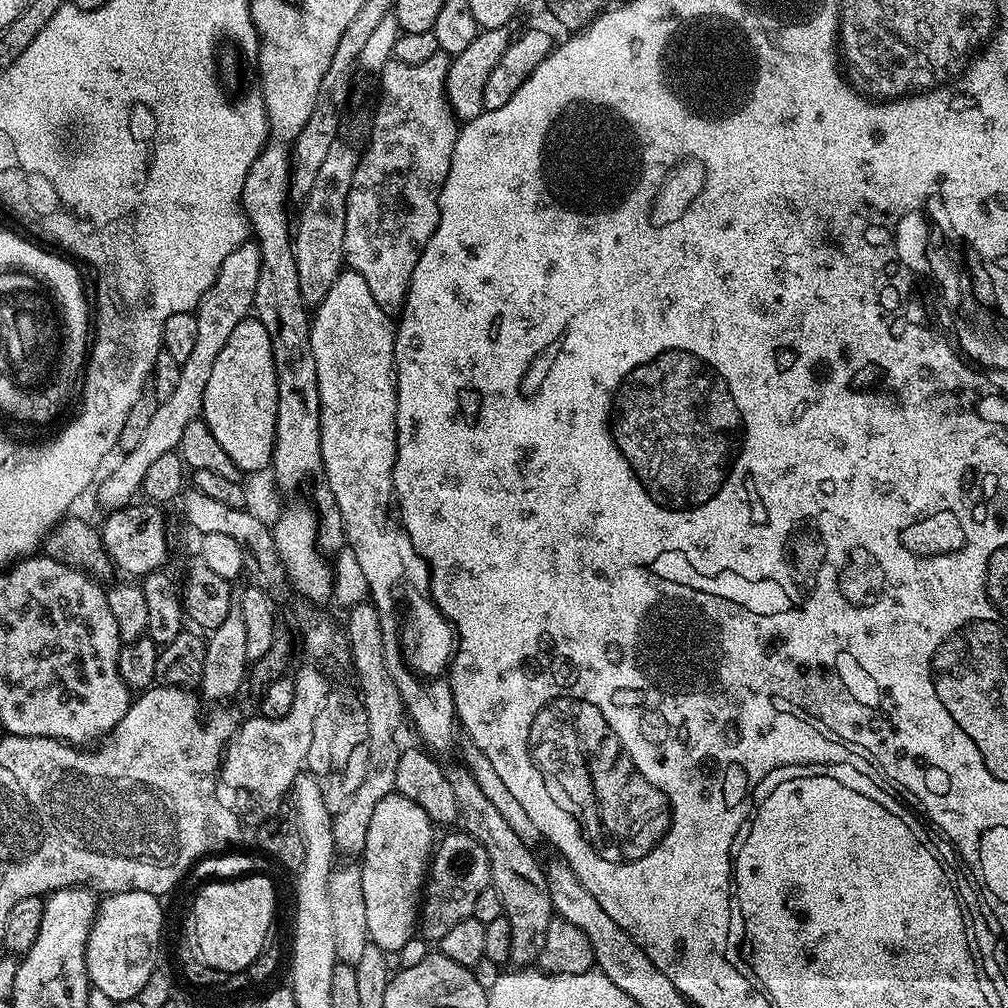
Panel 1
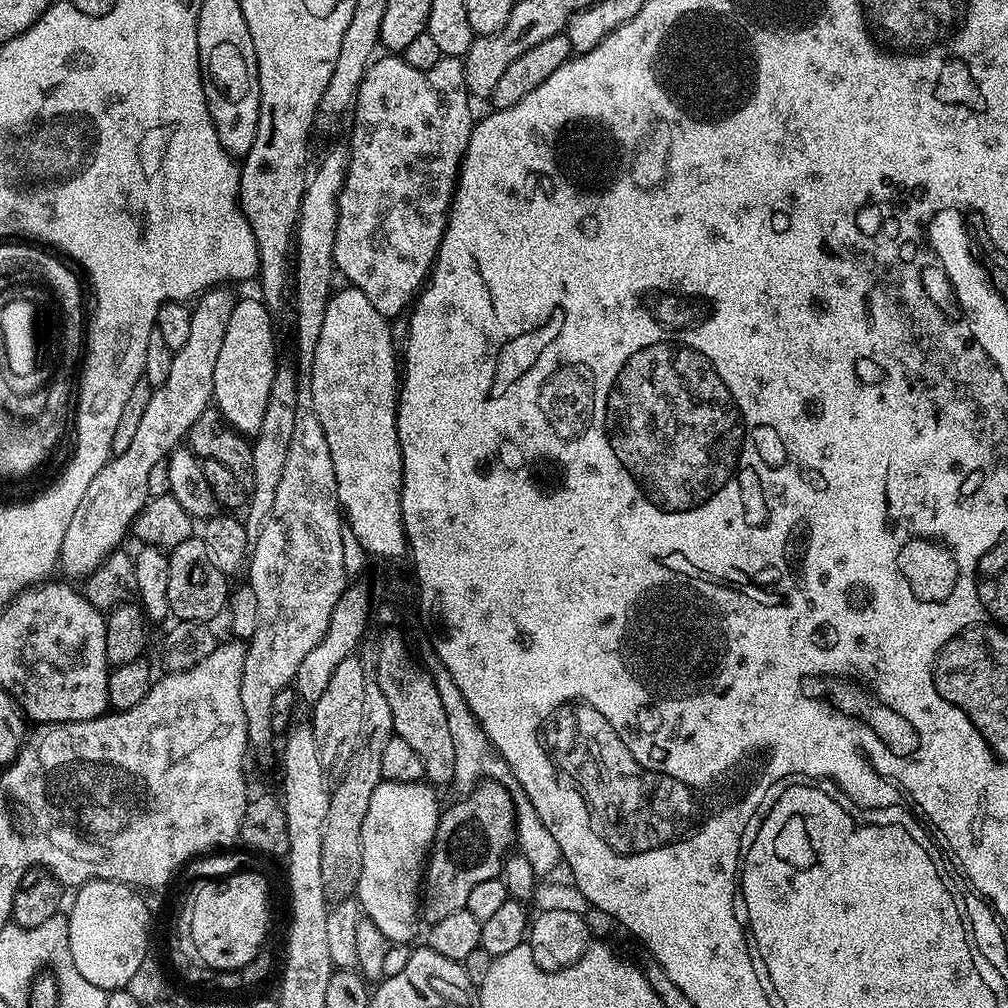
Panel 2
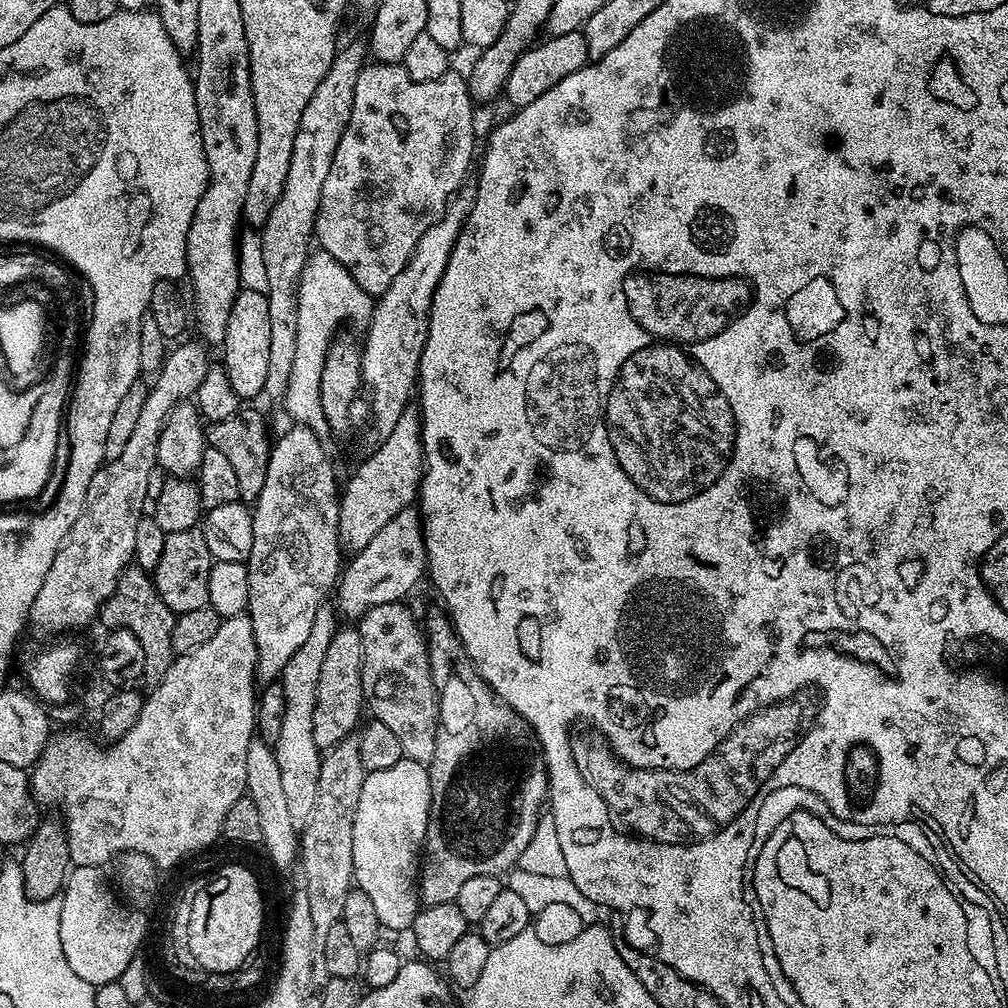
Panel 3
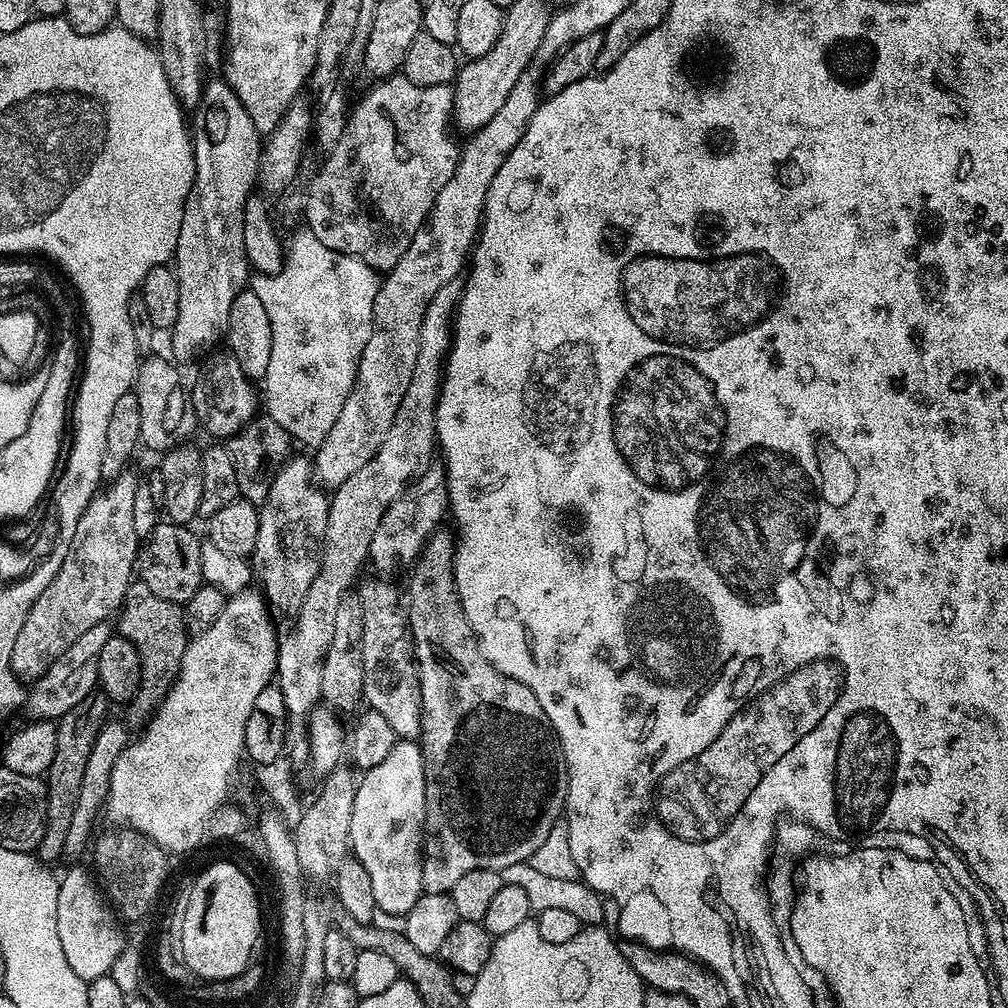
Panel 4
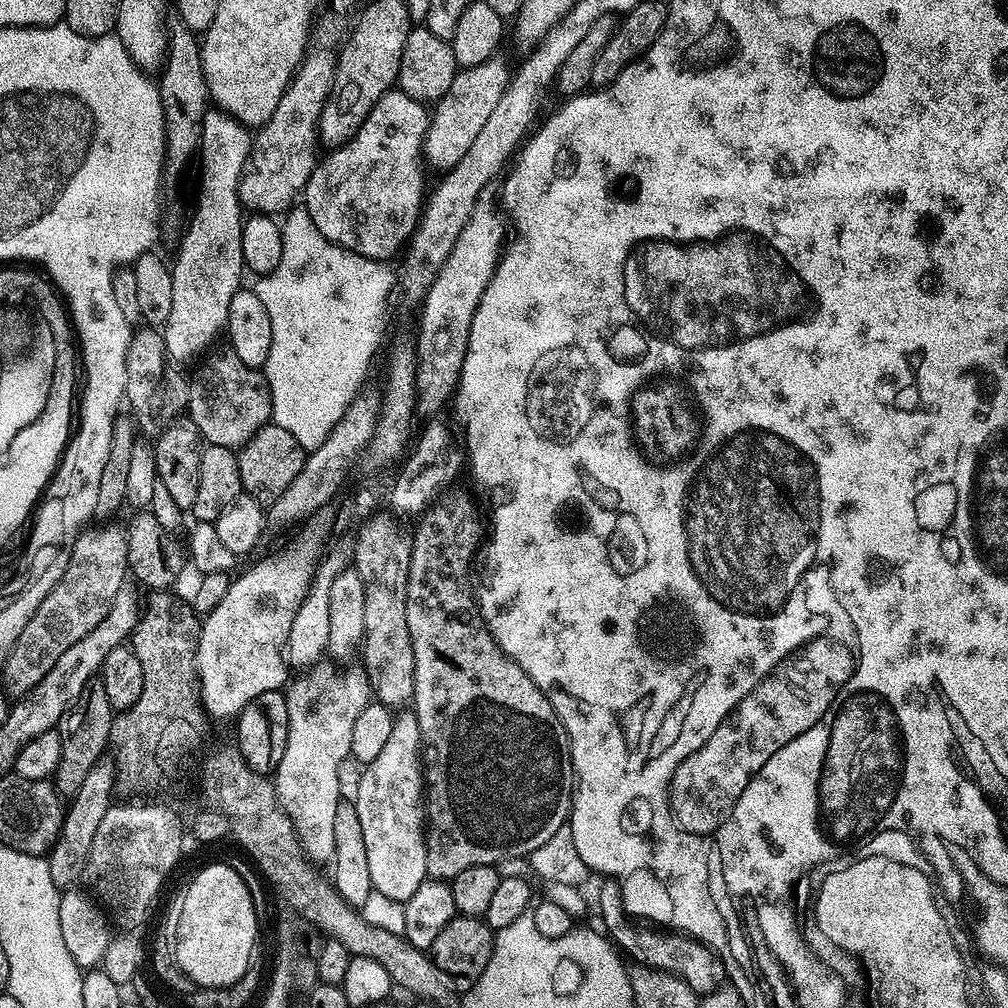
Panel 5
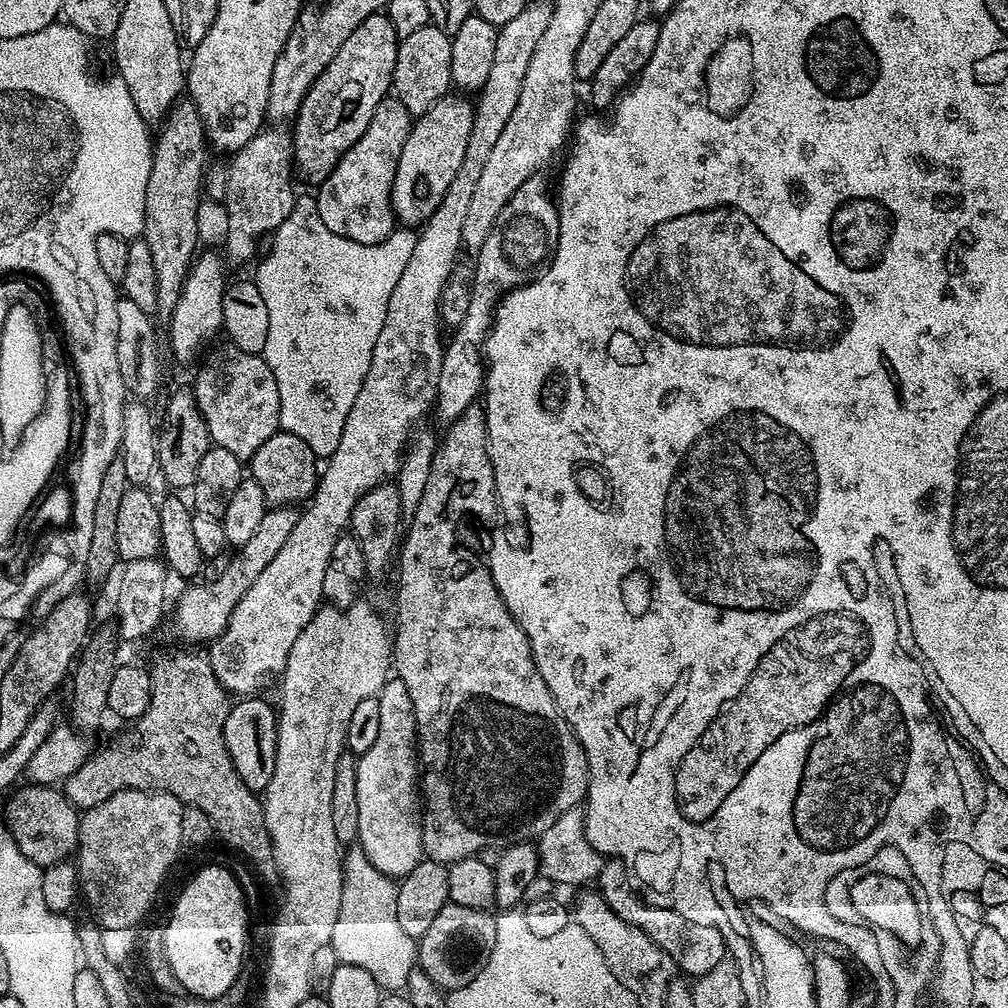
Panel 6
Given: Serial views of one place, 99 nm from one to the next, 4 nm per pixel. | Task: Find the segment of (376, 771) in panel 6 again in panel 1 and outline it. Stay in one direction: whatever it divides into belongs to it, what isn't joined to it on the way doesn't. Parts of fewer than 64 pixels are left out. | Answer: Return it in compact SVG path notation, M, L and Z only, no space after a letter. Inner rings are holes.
M393 794L386 798L382 798L382 802L378 802L378 806L374 806L374 814L370 814L370 830L366 830L366 846L364 847L362 863L360 864L360 873L362 874L362 894L366 898L366 926L368 927L369 941L377 944L384 953L400 953L402 946L406 946L406 942L410 942L410 938L417 931L418 917L422 907L422 893L426 887L426 877L430 871L430 857L434 852L432 831L434 831L434 825L431 818L426 814L426 810L422 810L422 806L418 806L418 802L410 802L410 798L406 798L399 794Z

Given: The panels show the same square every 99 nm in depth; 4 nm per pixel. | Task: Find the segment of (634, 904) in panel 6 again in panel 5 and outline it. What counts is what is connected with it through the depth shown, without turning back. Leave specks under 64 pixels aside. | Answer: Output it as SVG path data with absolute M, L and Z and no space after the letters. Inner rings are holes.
M608 878L600 888L600 920L603 931L621 953L631 957L631 961L645 964L649 968L658 968L674 974L690 986L697 994L707 994L718 990L725 983L724 960L713 948L702 941L679 930L657 930L644 922L637 922L628 915L626 898L620 889L621 881Z

